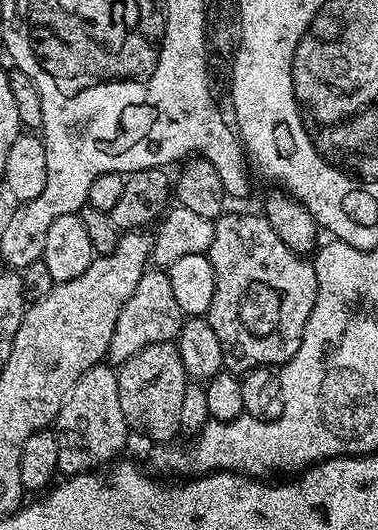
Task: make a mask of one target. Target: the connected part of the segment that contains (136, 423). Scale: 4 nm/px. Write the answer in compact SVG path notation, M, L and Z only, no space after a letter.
M176 341L147 344L147 348L132 354L128 360L120 363L117 370L117 383L119 384L119 408L123 408L123 420L134 435L142 434L153 442L169 442L176 434L182 433L180 416L187 377Z

